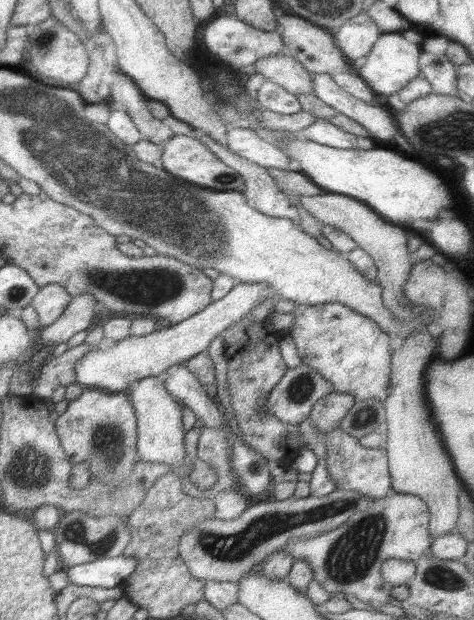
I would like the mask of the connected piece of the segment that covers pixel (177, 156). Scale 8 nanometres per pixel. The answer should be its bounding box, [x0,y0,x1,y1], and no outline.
[161,136,245,194]

